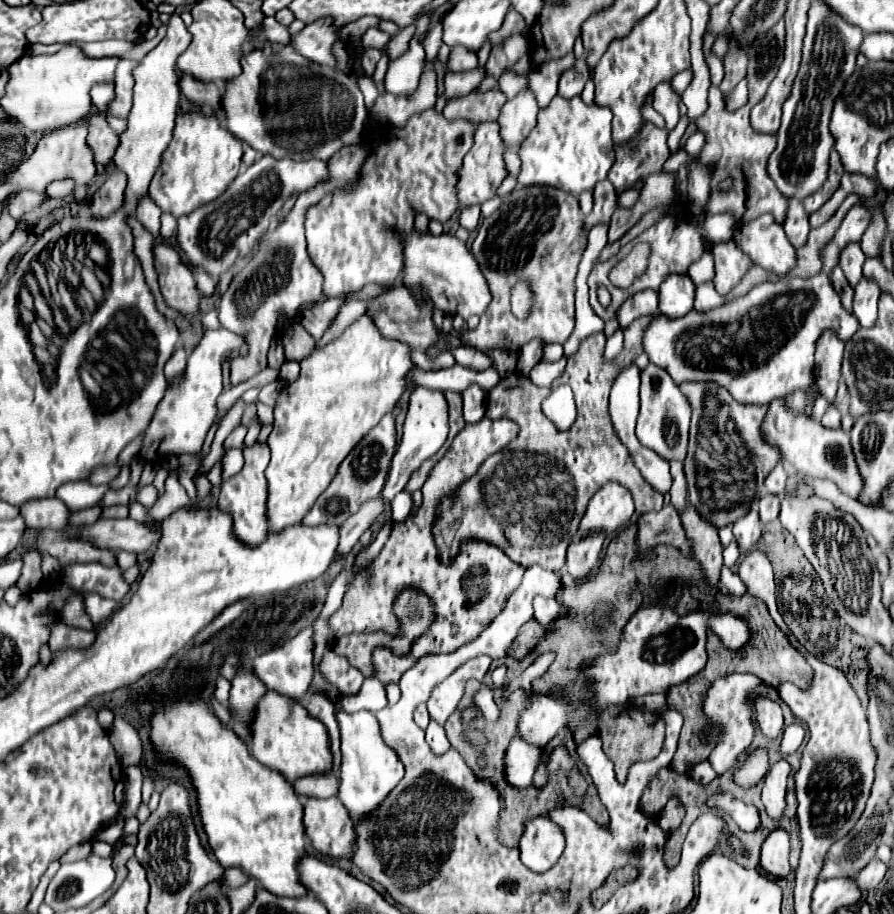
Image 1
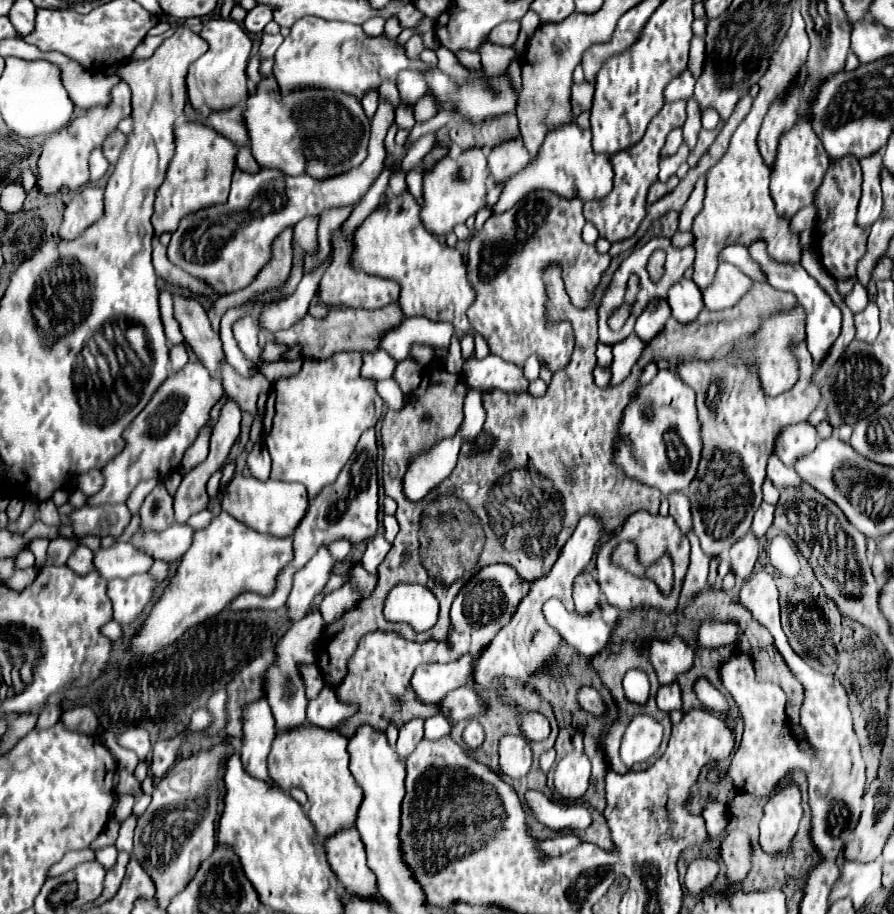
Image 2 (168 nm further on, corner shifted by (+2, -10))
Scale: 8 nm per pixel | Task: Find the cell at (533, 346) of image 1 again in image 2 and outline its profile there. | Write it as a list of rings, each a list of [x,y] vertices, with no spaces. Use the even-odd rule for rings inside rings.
[[[530,357],[530,359],[526,361],[526,365],[524,365],[524,375],[526,375],[528,381],[538,379],[538,375],[540,375],[540,363],[538,363],[536,357]]]

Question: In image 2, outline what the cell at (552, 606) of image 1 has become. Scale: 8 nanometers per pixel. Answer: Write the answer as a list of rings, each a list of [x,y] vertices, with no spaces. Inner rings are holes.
[[[558,599],[544,603],[544,617],[560,631],[568,645],[576,647],[586,657],[596,657],[610,645],[612,627],[602,617],[568,613]]]

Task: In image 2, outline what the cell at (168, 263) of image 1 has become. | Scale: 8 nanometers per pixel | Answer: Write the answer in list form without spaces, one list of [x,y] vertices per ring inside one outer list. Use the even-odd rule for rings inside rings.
[[[174,297],[174,317],[186,337],[186,345],[196,353],[212,377],[220,377],[226,353],[222,349],[220,335],[210,325],[206,309],[194,299]]]

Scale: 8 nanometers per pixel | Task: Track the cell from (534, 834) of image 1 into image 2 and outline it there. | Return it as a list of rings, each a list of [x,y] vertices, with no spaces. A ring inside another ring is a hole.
[[[568,833],[568,835],[558,835],[558,837],[552,837],[552,839],[544,839],[540,843],[542,851],[550,857],[558,857],[558,855],[564,855],[572,849],[576,849],[580,845],[580,837],[576,837],[574,833]]]

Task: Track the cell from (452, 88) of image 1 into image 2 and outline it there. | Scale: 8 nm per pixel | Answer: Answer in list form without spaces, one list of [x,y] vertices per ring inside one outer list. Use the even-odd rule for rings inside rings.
[[[424,95],[414,103],[414,119],[416,121],[428,121],[436,113],[438,113],[438,105],[430,95]]]

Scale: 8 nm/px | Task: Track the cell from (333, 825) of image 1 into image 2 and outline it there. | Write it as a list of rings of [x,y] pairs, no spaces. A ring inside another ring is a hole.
[[[344,829],[326,841],[328,861],[332,871],[338,875],[344,891],[354,897],[376,897],[376,875],[366,865],[364,843],[356,829]]]

